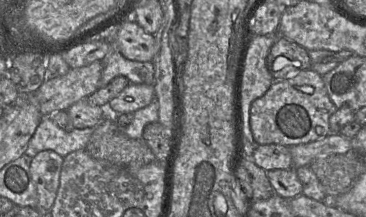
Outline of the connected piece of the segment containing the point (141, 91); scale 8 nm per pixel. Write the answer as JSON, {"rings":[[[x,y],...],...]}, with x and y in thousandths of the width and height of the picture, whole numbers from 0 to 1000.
{"rings":[[[355,382],[320,442],[295,470],[295,512],[317,521],[366,521],[423,456],[418,392]]]}

